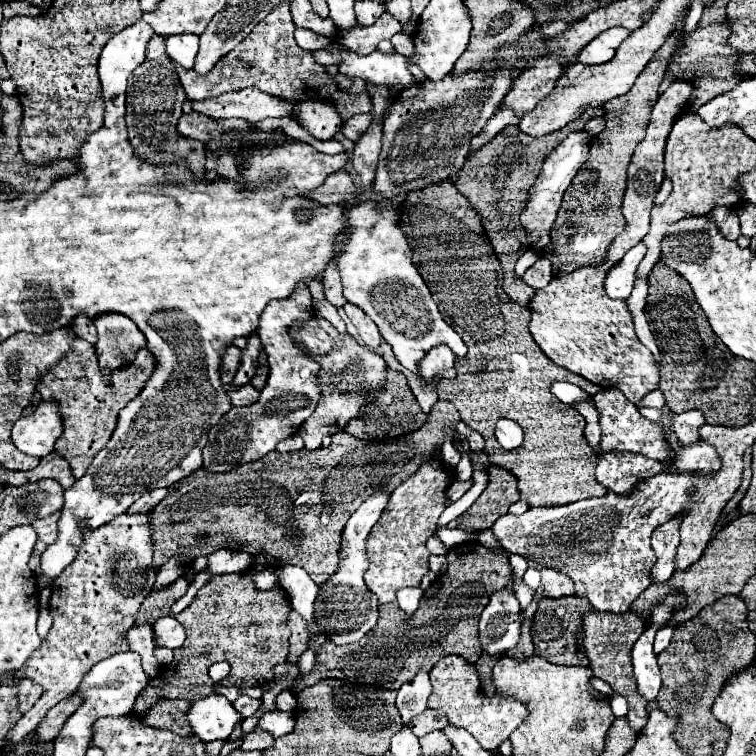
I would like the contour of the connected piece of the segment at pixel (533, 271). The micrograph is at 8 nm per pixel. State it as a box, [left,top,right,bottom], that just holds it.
[523,257,551,289]

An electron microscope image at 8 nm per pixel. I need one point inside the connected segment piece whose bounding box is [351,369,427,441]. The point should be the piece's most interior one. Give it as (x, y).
(395, 411)

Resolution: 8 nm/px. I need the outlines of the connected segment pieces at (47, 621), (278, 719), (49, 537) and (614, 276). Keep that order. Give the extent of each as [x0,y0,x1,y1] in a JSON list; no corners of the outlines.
[[37,607,51,637],[257,710,295,738],[33,511,61,545],[605,243,647,299]]

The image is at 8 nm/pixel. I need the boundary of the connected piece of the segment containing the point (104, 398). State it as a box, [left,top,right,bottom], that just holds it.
[37,339,155,479]

